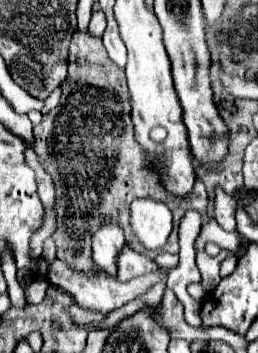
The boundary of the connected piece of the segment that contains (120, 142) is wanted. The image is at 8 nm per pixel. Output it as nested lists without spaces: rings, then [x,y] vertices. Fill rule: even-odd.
[[[88,31],[74,33],[68,63],[68,77],[62,83],[60,109],[52,109],[48,115],[44,115],[42,123],[34,125],[32,131],[32,149],[56,187],[54,209],[58,217],[56,231],[52,233],[56,243],[56,259],[80,273],[96,275],[96,265],[92,259],[92,235],[96,229],[100,229],[102,221],[118,223],[124,229],[130,247],[142,253],[144,247],[134,237],[130,221],[126,221],[126,213],[134,197],[150,197],[168,203],[170,211],[174,213],[174,229],[168,237],[168,245],[164,245],[162,251],[178,253],[178,225],[184,213],[194,209],[206,217],[208,195],[204,183],[196,181],[192,197],[176,201],[176,197],[164,193],[164,189],[156,185],[156,177],[144,169],[144,153],[140,145],[136,145],[134,127],[130,121],[130,101],[124,71],[110,61],[100,39],[90,37]]]

